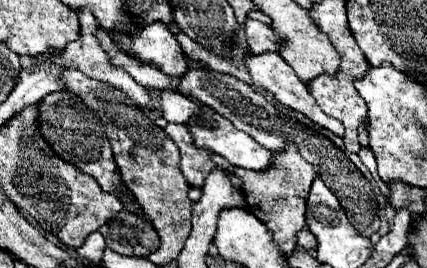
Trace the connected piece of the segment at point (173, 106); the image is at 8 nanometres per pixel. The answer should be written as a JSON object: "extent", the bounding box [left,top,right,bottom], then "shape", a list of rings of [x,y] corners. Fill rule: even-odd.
{"extent":[159,88,195,124],"shape":[[[165,88],[165,90],[159,90],[159,104],[161,104],[161,114],[167,122],[185,124],[191,118],[195,102],[177,90]]]}

